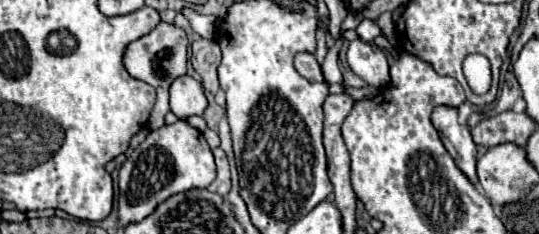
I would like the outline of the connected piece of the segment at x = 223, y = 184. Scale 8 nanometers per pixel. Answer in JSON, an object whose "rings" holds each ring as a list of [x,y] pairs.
{"rings":[[[214,149],[214,159],[216,159],[216,179],[208,185],[210,191],[226,195],[230,189],[230,171],[228,171],[228,159],[222,149]]]}

